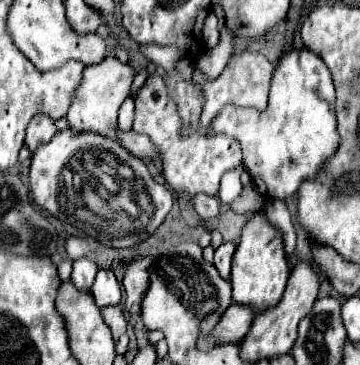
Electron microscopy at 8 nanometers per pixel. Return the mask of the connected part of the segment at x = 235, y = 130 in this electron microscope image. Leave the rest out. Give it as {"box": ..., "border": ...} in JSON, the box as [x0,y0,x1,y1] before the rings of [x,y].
{"box":[210,49,338,199],"border":[[[288,49],[286,53],[280,55],[278,63],[276,63],[276,69],[274,69],[274,75],[272,75],[272,81],[270,81],[270,93],[268,93],[268,109],[266,113],[258,115],[258,111],[248,111],[248,109],[222,109],[216,119],[210,123],[210,135],[218,135],[218,133],[224,133],[224,135],[230,135],[232,139],[236,139],[242,147],[242,165],[246,167],[246,171],[250,173],[252,181],[254,181],[254,187],[258,189],[258,193],[264,197],[264,193],[268,195],[268,199],[288,199],[292,197],[300,183],[304,179],[312,179],[316,173],[318,173],[318,167],[322,167],[322,163],[338,149],[338,133],[336,133],[336,115],[334,115],[334,85],[332,85],[332,75],[328,71],[328,67],[322,63],[322,59],[314,53],[314,51],[308,51],[308,49]]]}

